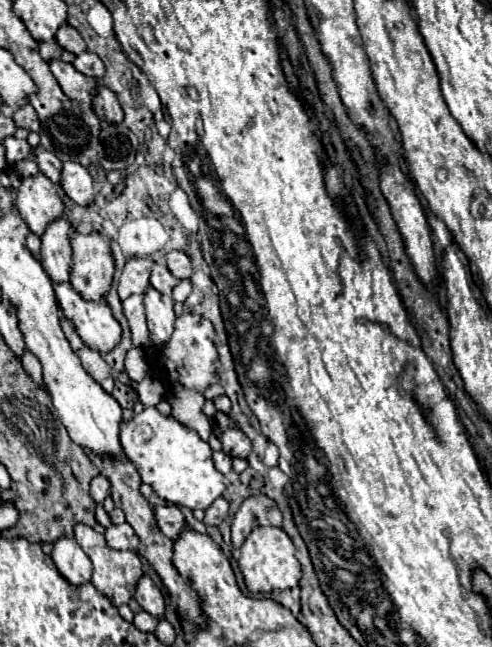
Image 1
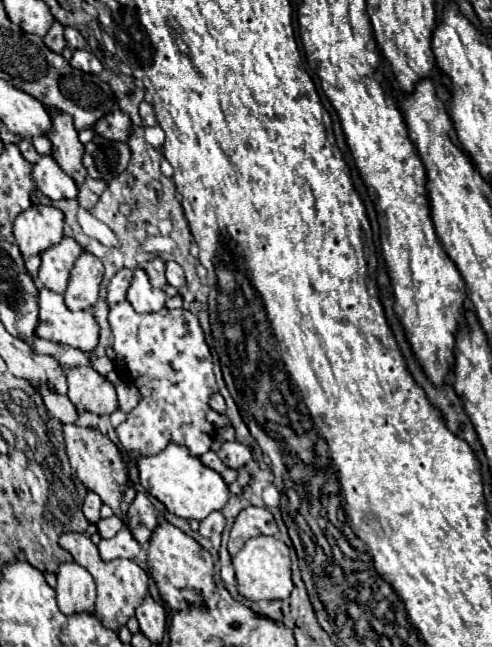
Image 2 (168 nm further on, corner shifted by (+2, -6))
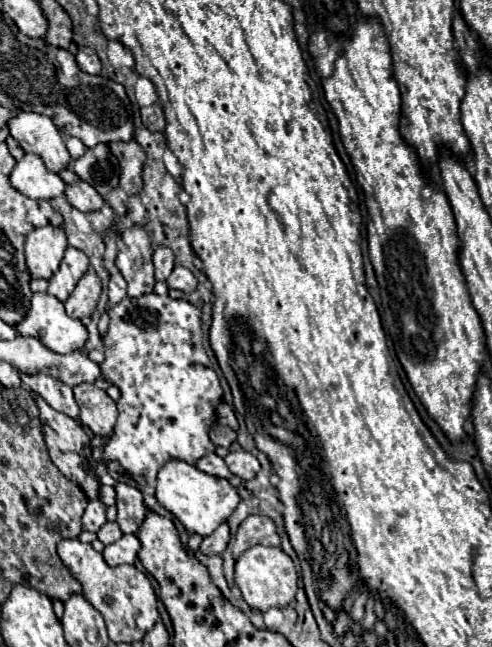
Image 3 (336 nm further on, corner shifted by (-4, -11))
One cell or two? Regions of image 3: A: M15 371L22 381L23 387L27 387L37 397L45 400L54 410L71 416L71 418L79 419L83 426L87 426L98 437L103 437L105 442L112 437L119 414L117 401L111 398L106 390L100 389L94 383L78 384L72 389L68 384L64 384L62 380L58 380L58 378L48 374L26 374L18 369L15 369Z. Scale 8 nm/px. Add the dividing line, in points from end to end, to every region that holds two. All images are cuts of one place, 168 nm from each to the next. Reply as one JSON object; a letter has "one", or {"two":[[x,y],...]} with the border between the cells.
{"A":{"two":[[73,389],[73,397],[78,407],[79,418]]}}

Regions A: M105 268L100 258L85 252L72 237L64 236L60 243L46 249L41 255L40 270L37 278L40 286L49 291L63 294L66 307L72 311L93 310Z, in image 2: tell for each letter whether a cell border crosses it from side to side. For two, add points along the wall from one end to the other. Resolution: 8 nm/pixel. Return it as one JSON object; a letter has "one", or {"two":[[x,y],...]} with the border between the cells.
{"A":{"two":[[84,251],[73,262],[63,294]]}}

